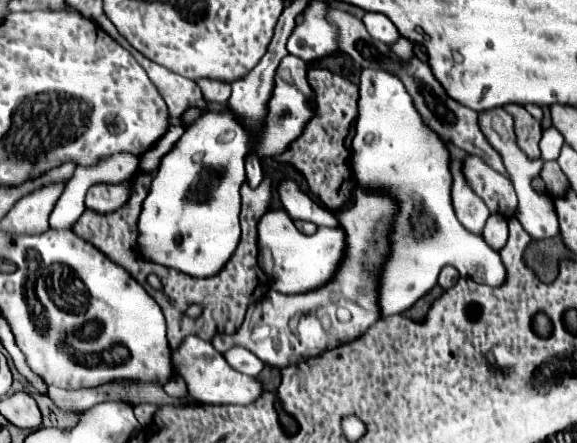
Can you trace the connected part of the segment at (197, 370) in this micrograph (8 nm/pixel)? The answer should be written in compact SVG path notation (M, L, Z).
M188 336L184 344L178 350L174 350L174 370L186 380L188 394L192 394L194 400L204 400L208 404L244 404L246 406L262 394L262 384L256 378L250 378L230 368L224 356L216 352L210 342L204 342L196 336Z

